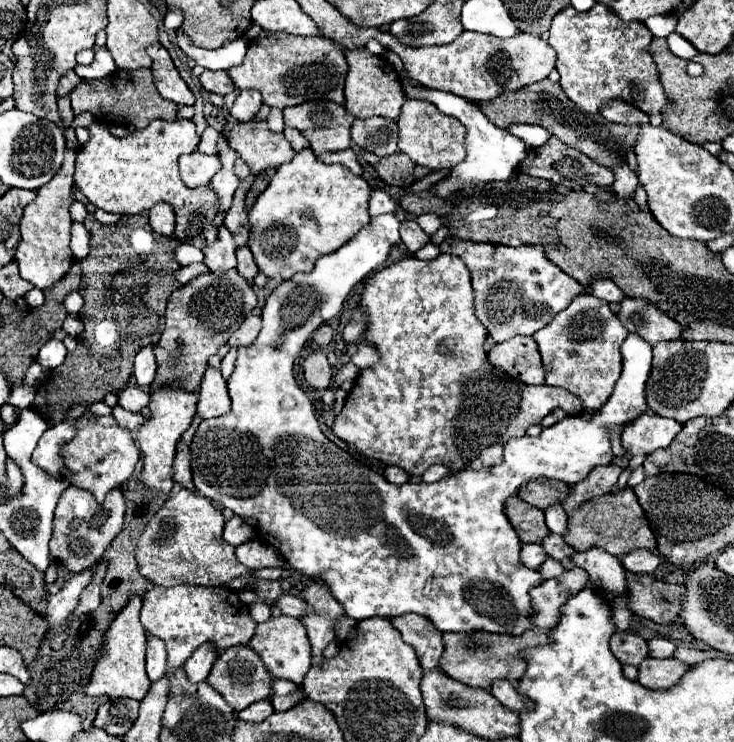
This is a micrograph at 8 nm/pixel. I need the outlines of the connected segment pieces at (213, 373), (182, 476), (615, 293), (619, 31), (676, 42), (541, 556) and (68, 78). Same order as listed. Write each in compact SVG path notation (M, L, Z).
M209 367L199 387L197 415L201 419L211 419L211 417L221 417L229 413L229 409L231 409L231 399L227 393L227 383L221 377L219 369Z
M195 417L191 427L189 427L189 431L183 433L183 437L181 437L179 445L177 445L177 457L175 457L175 463L173 463L173 467L175 467L175 475L173 477L175 477L175 481L181 483L183 487L191 489L191 491L195 491L195 487L193 487L191 465L189 465L189 461L191 461L191 457L189 457L189 441L191 441L197 425L199 425L199 417Z
M597 277L589 283L589 287L591 287L591 295L595 295L595 297L607 301L607 303L619 303L623 299L621 289L615 283L611 283L611 279Z
M595 3L587 13L565 7L555 15L549 29L549 45L557 53L561 87L569 99L587 113L599 113L613 99L621 99L647 115L661 113L669 101L649 53L653 35L639 21L619 19L607 5Z
M669 33L667 43L669 43L669 49L671 49L677 57L683 57L683 59L693 59L693 57L699 53L691 43L687 43L685 37L681 37L681 35L677 35L677 33Z
M531 543L531 545L521 547L521 563L527 565L529 569L539 569L545 559L547 559L547 553L541 545Z
M67 71L67 75L59 81L59 91L57 91L57 97L63 97L63 95L69 95L75 85L81 81L81 77L75 75L75 71Z

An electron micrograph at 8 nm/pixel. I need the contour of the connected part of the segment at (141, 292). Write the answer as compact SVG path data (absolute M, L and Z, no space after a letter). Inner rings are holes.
M89 209L83 225L91 235L89 255L81 261L83 275L79 293L85 303L77 315L85 329L79 335L77 349L67 355L63 365L51 371L47 383L37 389L35 401L31 403L31 409L37 411L47 421L47 425L61 423L65 409L73 405L91 405L95 401L103 401L107 393L123 391L133 373L133 357L139 353L139 349L151 347L159 341L165 327L165 305L171 293L181 287L175 279L175 271L181 267L175 261L179 239L163 239L163 235L155 235L155 231L149 227L147 211L139 215L123 215L115 225L101 225L95 221L93 209Z

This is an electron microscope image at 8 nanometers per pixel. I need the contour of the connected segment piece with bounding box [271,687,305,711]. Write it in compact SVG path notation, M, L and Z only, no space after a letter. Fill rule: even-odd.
M299 687L299 693L295 693L295 695L285 695L285 697L275 695L275 697L271 697L271 703L273 703L273 709L275 709L275 711L287 711L287 709L291 709L293 705L297 705L301 699L305 699L305 695L303 695L303 689Z

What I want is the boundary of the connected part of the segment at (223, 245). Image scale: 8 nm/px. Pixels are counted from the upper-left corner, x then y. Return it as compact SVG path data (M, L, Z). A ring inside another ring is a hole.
M219 227L219 237L215 243L207 245L203 249L205 255L205 265L213 271L213 273L225 273L229 269L237 267L237 259L235 259L235 243L231 239L231 233L227 231L227 227Z

